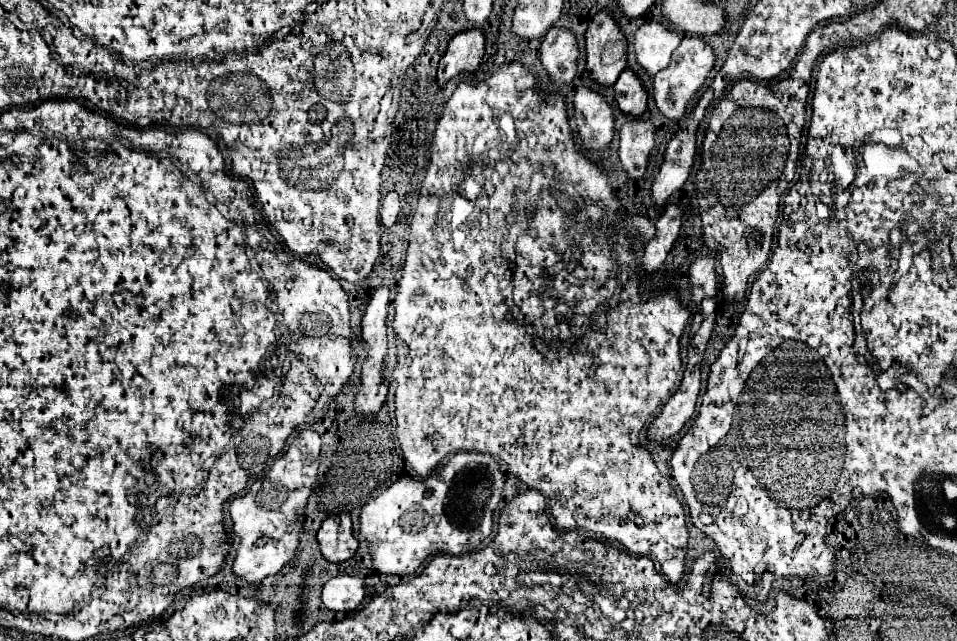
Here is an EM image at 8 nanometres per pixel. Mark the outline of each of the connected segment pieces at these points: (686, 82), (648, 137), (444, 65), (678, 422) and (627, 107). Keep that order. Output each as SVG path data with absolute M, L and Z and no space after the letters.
M694 36L684 38L680 42L680 46L674 50L670 66L654 76L654 102L656 102L658 112L664 114L670 120L682 118L690 98L704 84L704 80L706 80L706 76L708 76L708 72L712 68L714 68L714 52L712 52L712 48L698 36L696 38Z
M630 120L620 128L620 166L630 178L640 178L646 170L646 160L654 148L654 124L646 120Z
M478 30L456 34L448 42L448 50L438 66L438 86L444 88L448 80L458 74L474 74L484 56L484 36Z
M702 324L700 328L704 329L692 340L690 350L688 350L688 366L686 366L680 388L664 404L662 412L654 418L654 422L648 428L646 438L650 442L664 442L666 438L678 434L694 414L698 388L700 388L700 364L702 364L702 356L704 356L704 348L706 348L708 332L710 332L706 330L710 326L706 324Z
M624 70L614 84L614 100L622 114L640 118L646 110L646 90L642 82L632 74L632 70Z

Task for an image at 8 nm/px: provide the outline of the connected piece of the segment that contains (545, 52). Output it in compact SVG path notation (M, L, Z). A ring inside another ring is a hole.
M550 28L550 34L542 40L540 62L554 84L570 84L576 76L578 46L572 32L562 28Z

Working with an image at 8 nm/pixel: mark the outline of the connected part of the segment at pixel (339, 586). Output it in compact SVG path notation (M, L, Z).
M338 576L322 586L322 604L334 612L350 612L364 598L364 582L354 576Z

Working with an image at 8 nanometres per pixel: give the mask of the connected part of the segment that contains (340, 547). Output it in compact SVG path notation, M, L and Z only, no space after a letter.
M348 514L328 518L316 534L320 552L328 562L346 562L354 556L358 540L352 536L352 522Z

